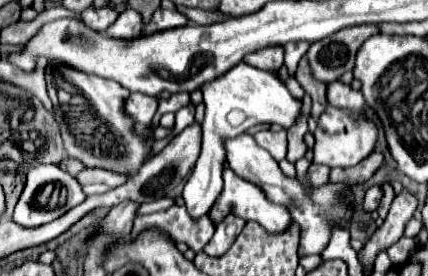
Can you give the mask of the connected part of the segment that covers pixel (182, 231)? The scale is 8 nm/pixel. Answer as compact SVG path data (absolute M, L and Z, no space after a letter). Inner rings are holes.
M169 207L167 211L157 211L151 215L137 215L133 233L139 233L145 227L159 227L167 231L171 237L175 237L177 243L185 241L195 253L203 249L203 245L211 239L215 225L211 225L209 213L199 217L197 221L189 217L185 207Z

